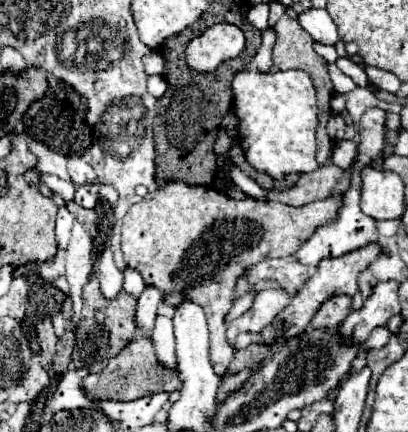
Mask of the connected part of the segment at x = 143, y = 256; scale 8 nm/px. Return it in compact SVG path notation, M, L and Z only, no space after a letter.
M168 182L152 198L134 204L124 216L122 224L122 252L130 268L138 270L148 286L156 286L168 304L178 308L182 300L190 300L202 306L206 314L210 333L210 360L216 374L224 376L234 350L226 342L226 324L224 314L232 308L234 286L240 274L266 258L284 258L296 254L298 248L314 234L316 228L336 220L338 210L342 208L342 194L332 194L326 200L316 200L306 206L294 208L280 202L258 202L252 196L236 200L224 192L214 190L212 186L188 186L184 182Z

